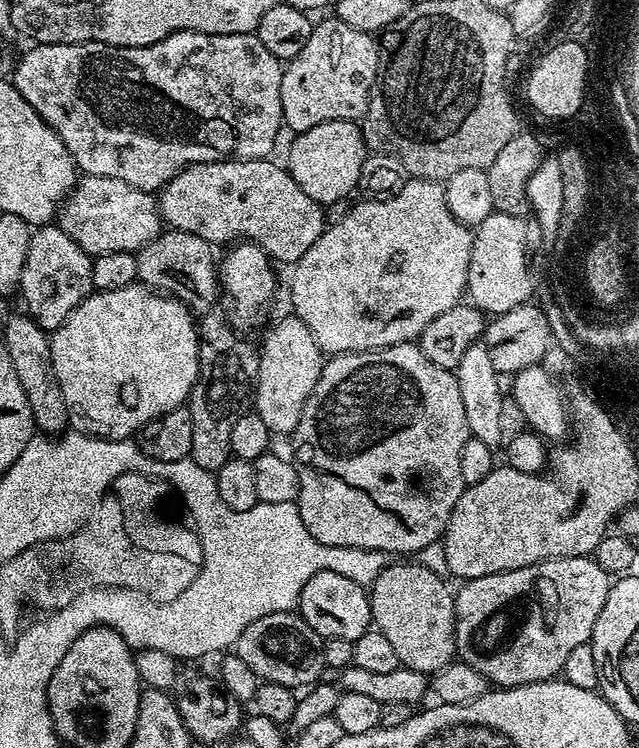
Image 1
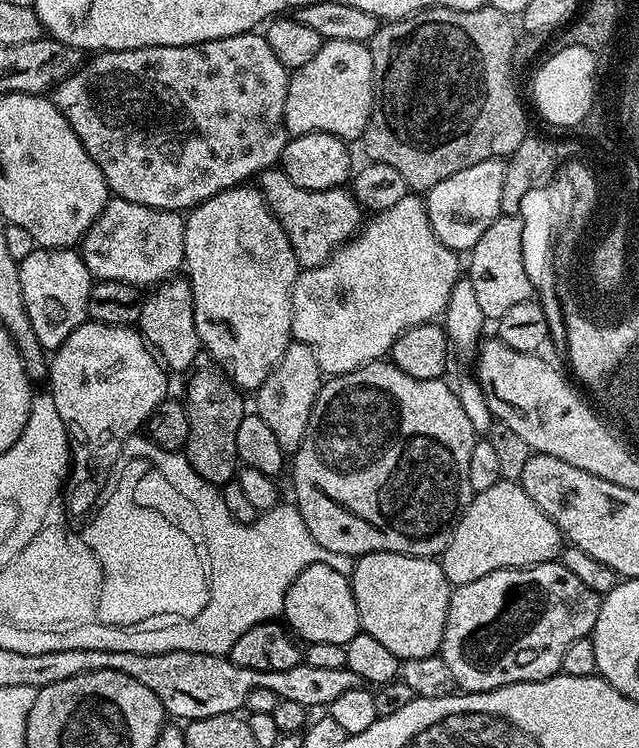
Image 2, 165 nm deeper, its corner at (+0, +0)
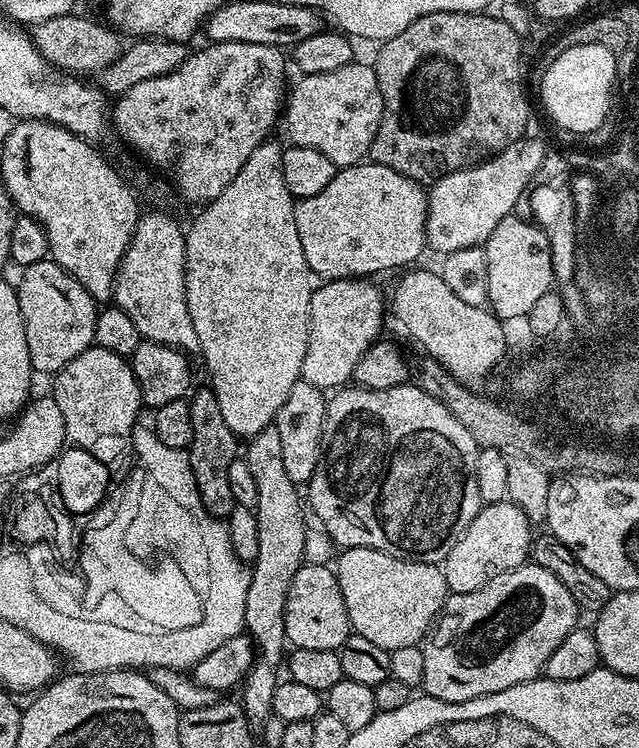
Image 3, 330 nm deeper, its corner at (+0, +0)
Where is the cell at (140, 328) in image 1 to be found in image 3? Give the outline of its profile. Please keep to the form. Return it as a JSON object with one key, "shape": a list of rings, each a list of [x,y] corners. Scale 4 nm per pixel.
{"shape":[[[93,346],[55,373],[53,380],[56,381],[50,388],[50,395],[58,402],[58,410],[62,410],[69,445],[77,444],[72,446],[81,453],[88,452],[84,454],[101,465],[118,459],[131,449],[132,431],[138,427],[136,419],[142,413],[142,405],[136,375],[125,357]]]}

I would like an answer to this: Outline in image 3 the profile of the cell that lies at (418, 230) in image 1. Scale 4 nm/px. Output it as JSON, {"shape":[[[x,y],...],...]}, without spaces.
{"shape":[[[349,278],[346,280],[329,280],[321,283],[312,292],[310,298],[310,322],[308,323],[308,345],[306,358],[302,362],[301,377],[321,390],[339,389],[352,380],[354,366],[358,366],[358,358],[371,344],[376,343],[381,335],[380,327],[384,324],[384,308],[386,312],[386,296],[372,285],[368,278]]]}

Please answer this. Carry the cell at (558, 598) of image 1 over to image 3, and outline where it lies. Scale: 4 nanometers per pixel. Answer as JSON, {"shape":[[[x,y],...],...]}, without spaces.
{"shape":[[[525,562],[511,572],[498,574],[478,590],[449,595],[422,644],[423,695],[442,702],[466,702],[537,679],[543,673],[550,654],[562,646],[562,638],[581,623],[580,616],[582,609],[574,602],[574,594],[570,594],[570,590],[566,590],[550,570],[542,570],[542,566],[531,562]]]}

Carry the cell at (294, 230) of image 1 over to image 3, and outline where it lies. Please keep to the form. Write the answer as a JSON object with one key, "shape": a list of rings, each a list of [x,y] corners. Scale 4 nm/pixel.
{"shape":[[[361,162],[352,164],[348,168],[341,168],[337,171],[336,177],[330,182],[330,186],[326,186],[326,190],[318,190],[318,194],[314,194],[305,200],[296,200],[296,225],[298,226],[298,238],[302,238],[302,250],[306,254],[306,262],[310,262],[313,273],[317,277],[329,280],[346,280],[349,278],[372,278],[375,272],[388,272],[391,268],[407,269],[423,252],[426,252],[425,236],[427,234],[427,212],[428,212],[428,195],[429,193],[421,187],[419,183],[410,178],[406,178],[402,174],[398,174],[398,170],[390,170],[390,166],[382,166],[375,162]]]}

